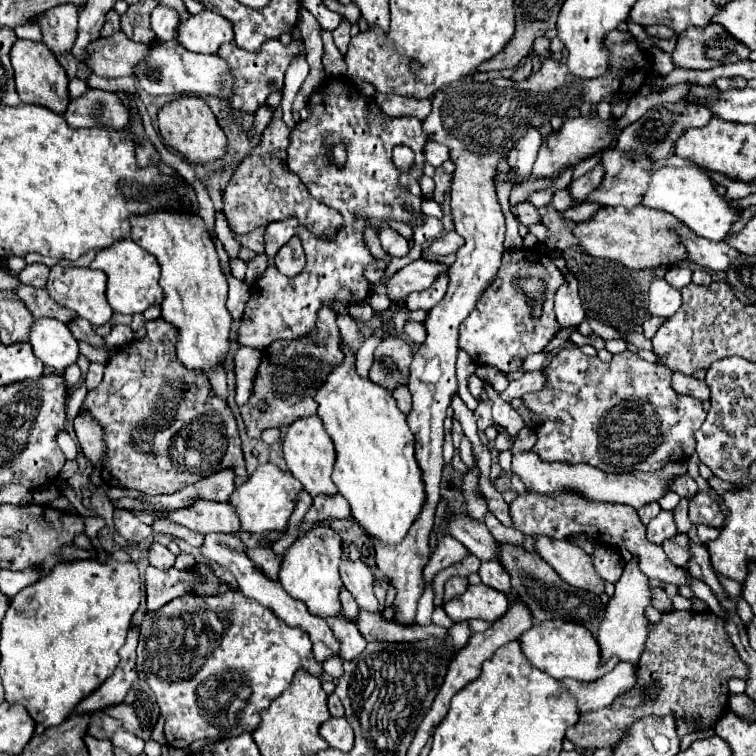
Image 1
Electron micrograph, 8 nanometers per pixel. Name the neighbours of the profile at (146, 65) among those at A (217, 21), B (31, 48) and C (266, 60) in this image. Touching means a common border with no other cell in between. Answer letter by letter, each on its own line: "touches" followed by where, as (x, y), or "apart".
A: touches (191, 50)
B: apart
C: touches (230, 74)

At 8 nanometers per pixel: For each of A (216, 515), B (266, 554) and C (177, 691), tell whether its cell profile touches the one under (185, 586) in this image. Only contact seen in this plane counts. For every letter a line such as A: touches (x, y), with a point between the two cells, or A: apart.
A: apart
B: apart
C: touches (170, 601)

